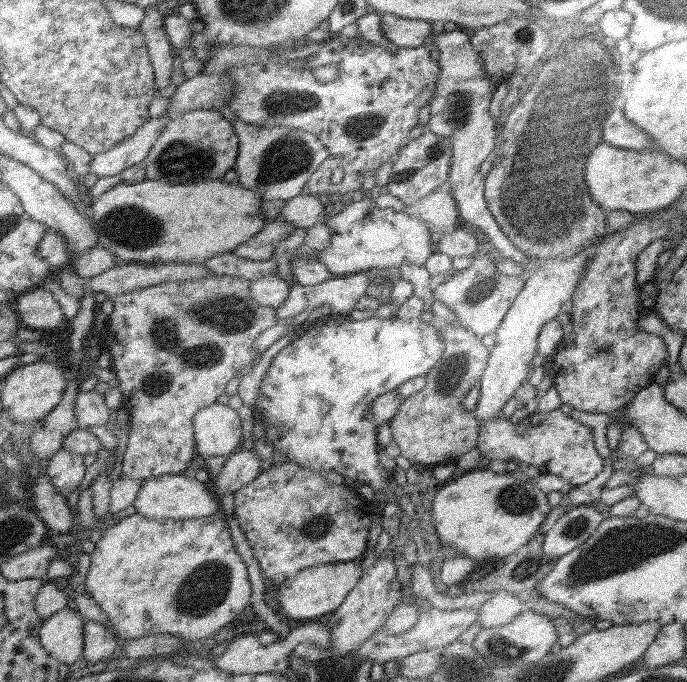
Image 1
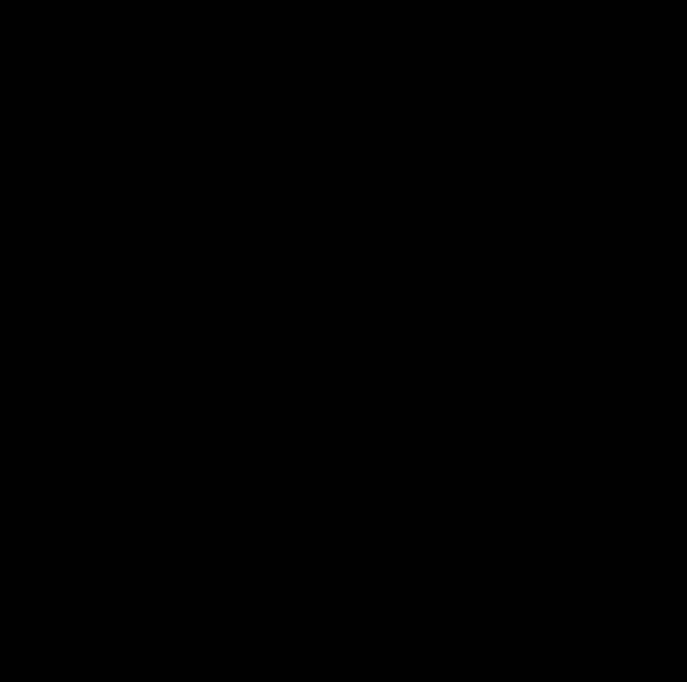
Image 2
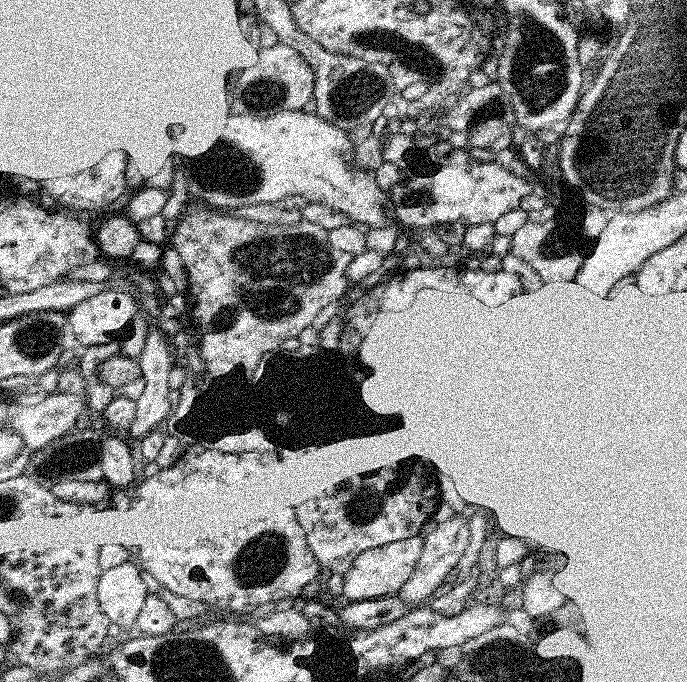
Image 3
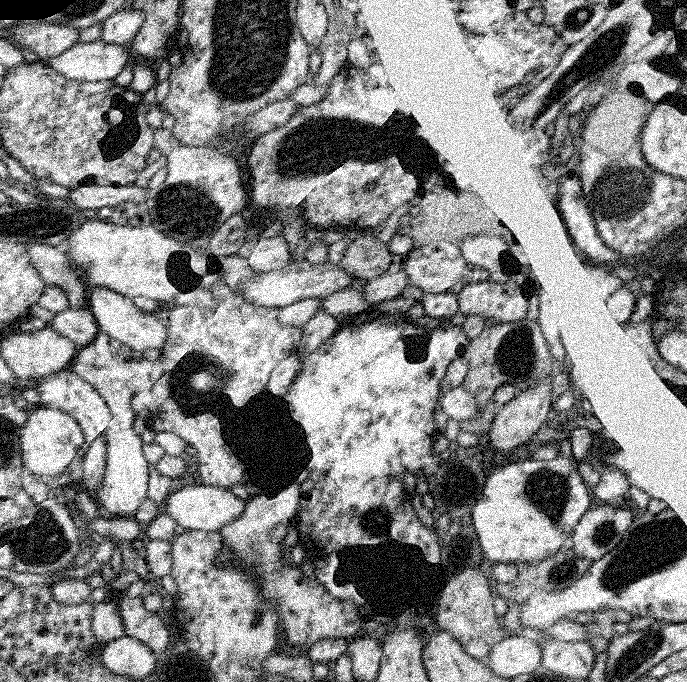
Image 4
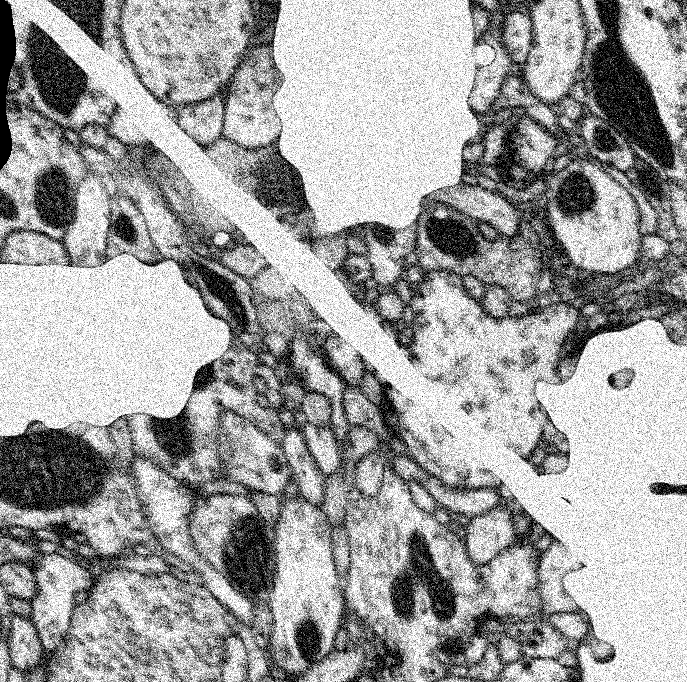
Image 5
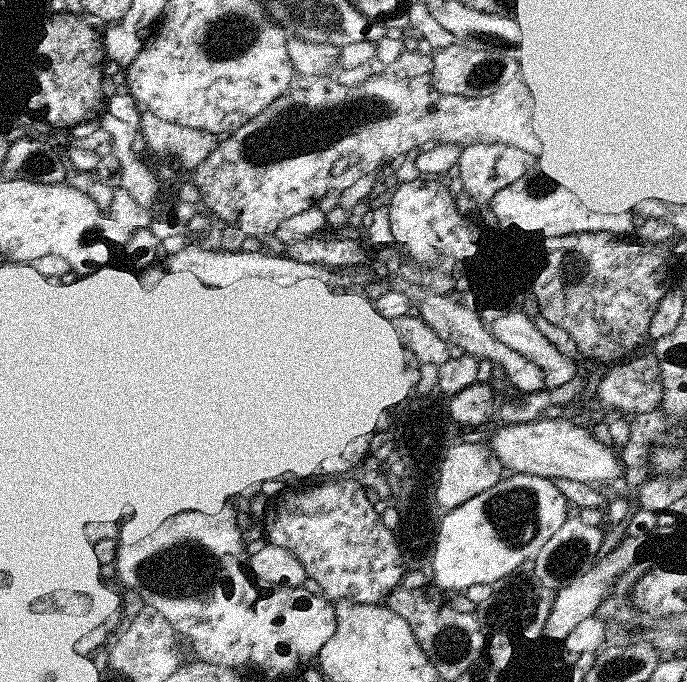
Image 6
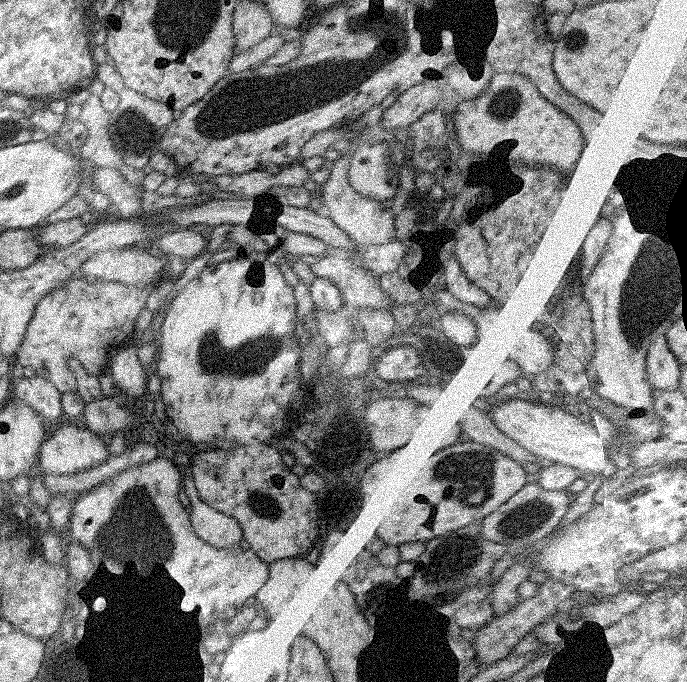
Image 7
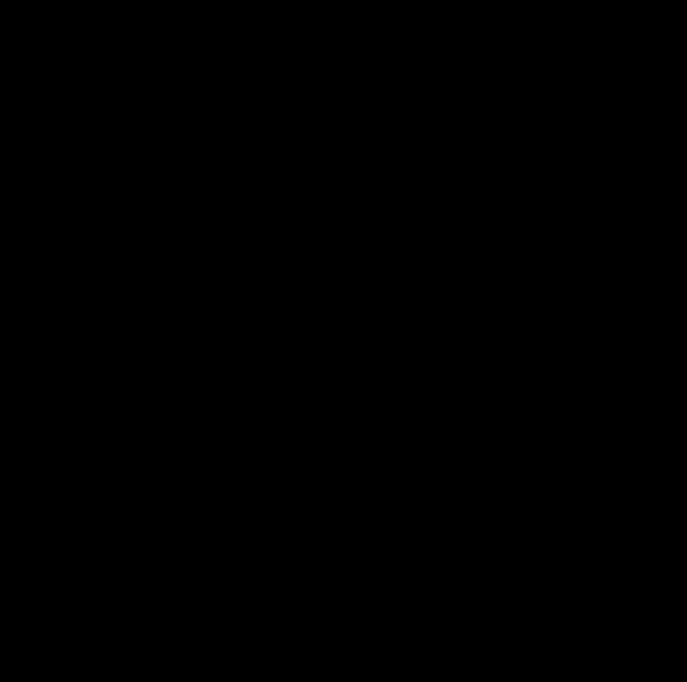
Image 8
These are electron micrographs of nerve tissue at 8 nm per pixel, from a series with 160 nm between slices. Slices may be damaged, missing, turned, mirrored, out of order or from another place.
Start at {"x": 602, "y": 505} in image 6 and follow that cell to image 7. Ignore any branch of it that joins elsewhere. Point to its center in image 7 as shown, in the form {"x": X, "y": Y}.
{"x": 480, "y": 429}

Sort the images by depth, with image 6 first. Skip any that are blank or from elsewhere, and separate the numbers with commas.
6, 7, 4, 5, 1, 3

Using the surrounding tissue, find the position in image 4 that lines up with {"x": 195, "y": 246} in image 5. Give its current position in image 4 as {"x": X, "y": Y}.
{"x": 567, "y": 92}

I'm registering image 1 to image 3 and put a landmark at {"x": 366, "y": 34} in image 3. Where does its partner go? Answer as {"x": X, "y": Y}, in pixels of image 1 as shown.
{"x": 286, "y": 99}

